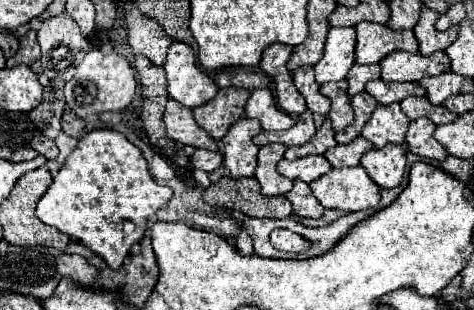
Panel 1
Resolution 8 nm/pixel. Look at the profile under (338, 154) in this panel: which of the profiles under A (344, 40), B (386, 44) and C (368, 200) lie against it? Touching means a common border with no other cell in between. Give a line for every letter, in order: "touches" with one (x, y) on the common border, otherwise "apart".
A: apart
B: apart
C: touches (346, 167)

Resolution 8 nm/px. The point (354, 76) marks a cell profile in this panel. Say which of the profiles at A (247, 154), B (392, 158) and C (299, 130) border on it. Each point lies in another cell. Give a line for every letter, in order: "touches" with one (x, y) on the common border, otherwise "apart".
A: apart
B: apart
C: apart

